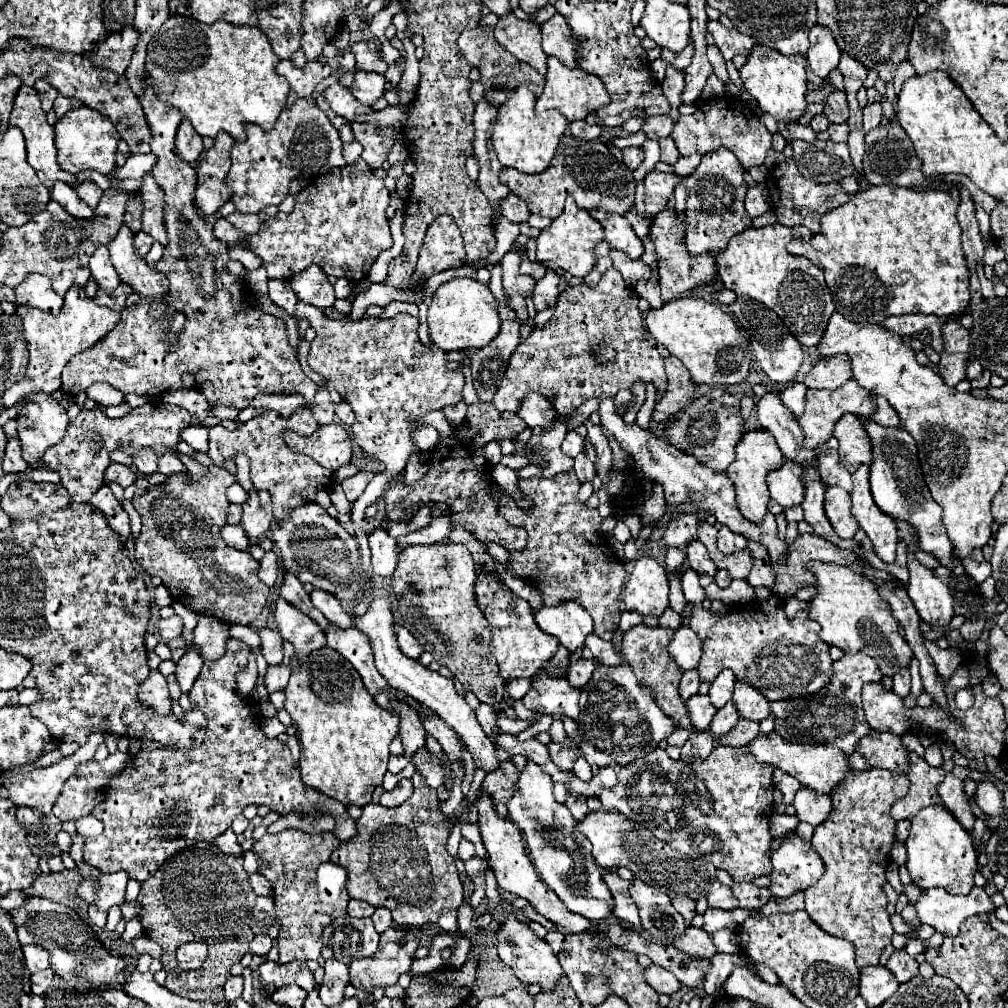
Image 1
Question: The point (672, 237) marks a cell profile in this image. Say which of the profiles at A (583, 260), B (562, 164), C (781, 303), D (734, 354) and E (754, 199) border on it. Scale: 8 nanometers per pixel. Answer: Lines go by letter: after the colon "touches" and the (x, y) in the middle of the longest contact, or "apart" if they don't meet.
A: apart
B: apart
C: touches (715, 265)
D: touches (673, 298)
E: apart

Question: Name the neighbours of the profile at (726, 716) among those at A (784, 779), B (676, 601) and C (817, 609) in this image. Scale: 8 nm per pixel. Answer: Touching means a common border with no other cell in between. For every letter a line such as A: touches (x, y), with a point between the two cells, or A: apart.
A: apart
B: apart
C: apart

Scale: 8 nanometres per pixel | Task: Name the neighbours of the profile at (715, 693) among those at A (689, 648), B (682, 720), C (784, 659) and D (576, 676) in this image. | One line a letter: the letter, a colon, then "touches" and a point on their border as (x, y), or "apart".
A: apart
B: apart
C: touches (722, 671)
D: apart

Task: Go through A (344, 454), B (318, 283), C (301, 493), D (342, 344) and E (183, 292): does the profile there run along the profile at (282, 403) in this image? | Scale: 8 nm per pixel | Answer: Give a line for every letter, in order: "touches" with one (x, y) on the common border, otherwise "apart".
A: apart
B: apart
C: touches (272, 410)
D: apart
E: touches (277, 392)

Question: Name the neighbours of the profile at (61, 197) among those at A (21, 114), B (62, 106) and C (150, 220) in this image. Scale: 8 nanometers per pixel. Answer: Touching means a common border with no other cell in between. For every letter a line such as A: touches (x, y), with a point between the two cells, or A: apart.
A: touches (63, 183)
B: apart
C: apart

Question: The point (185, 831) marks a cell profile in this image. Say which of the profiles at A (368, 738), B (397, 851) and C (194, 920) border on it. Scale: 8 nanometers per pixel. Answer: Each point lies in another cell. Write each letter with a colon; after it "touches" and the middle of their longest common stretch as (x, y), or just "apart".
A: touches (319, 791)
B: touches (354, 835)
C: touches (175, 854)

